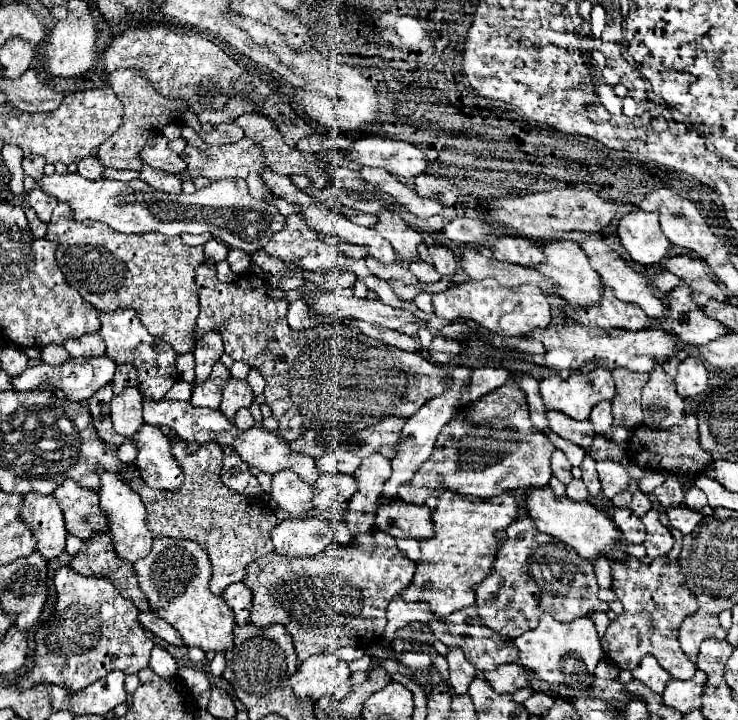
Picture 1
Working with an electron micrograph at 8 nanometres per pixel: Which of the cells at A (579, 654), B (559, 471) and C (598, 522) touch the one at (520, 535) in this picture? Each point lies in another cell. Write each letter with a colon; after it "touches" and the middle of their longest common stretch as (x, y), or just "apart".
A: touches (553, 617)
B: apart
C: touches (559, 540)

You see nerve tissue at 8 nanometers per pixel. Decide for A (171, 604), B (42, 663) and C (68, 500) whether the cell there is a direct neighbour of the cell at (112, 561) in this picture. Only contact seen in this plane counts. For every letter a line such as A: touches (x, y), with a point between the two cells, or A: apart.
A: touches (140, 587)
B: touches (110, 582)
C: touches (97, 533)

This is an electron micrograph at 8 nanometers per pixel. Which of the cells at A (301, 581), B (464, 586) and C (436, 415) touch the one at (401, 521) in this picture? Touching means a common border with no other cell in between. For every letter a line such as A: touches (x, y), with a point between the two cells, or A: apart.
A: touches (378, 527)
B: touches (433, 525)
C: touches (390, 500)

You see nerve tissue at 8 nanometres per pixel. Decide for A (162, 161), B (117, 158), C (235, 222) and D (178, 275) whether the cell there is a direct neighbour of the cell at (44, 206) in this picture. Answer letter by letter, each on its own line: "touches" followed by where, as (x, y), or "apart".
A: apart
B: apart
C: touches (44, 192)
D: touches (52, 211)

